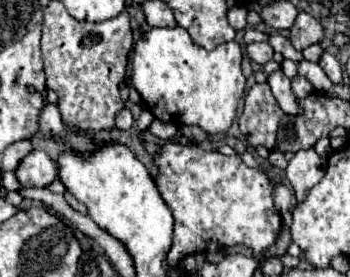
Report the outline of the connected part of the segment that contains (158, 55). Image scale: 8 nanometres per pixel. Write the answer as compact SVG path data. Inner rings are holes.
M176 26L176 28L150 28L136 44L132 50L132 76L130 84L140 92L146 108L162 122L170 122L176 126L182 124L196 124L204 128L208 134L224 134L238 108L238 100L244 94L246 88L246 78L240 70L240 60L242 60L242 48L238 42L226 42L216 46L214 50L204 50L202 46L194 44L190 34Z

